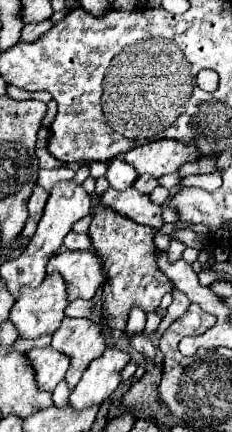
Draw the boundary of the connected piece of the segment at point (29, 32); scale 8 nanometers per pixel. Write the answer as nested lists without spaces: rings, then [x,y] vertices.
[[[51,21],[29,23],[29,25],[25,25],[23,31],[21,31],[21,41],[25,41],[25,43],[33,43],[33,41],[37,41],[43,33],[47,33],[51,27],[53,27]]]

